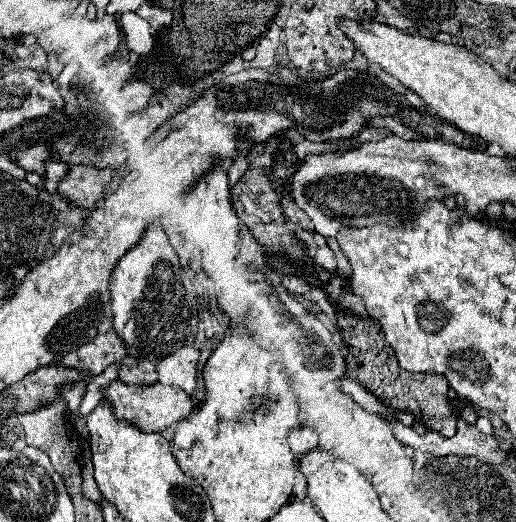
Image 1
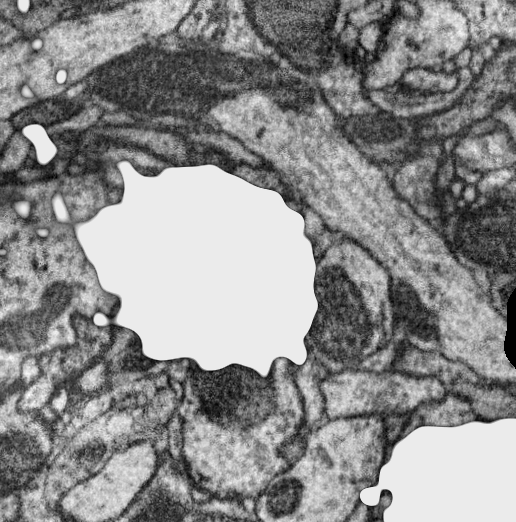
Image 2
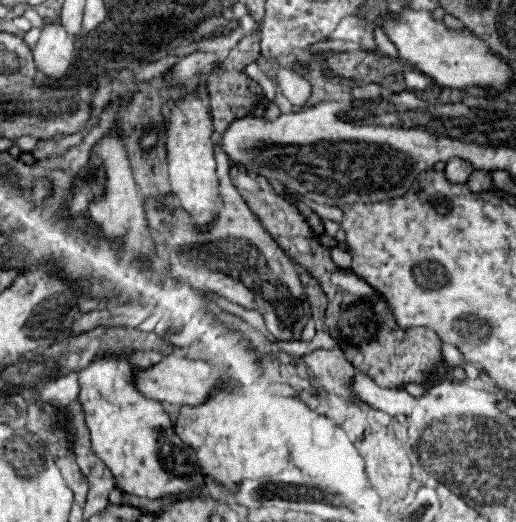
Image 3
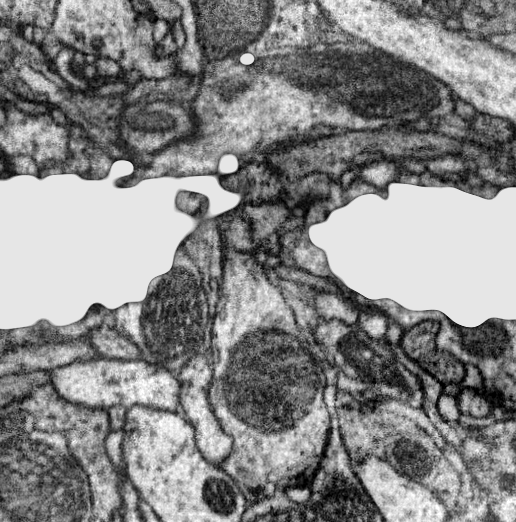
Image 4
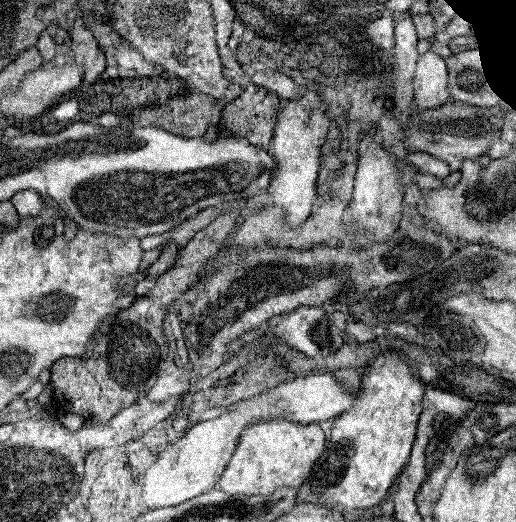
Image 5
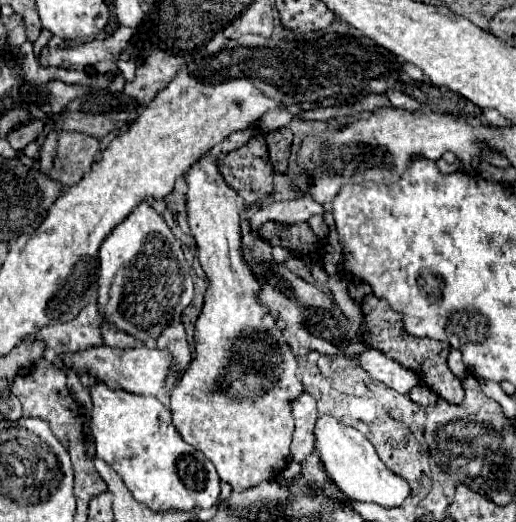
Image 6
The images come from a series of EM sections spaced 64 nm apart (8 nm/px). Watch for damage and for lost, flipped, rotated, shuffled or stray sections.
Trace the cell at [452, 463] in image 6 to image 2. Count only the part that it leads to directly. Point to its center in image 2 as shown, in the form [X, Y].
[6, 445]

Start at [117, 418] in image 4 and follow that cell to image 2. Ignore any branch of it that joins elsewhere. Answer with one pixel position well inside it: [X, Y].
[395, 423]

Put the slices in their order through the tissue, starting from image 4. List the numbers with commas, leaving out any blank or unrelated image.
4, 2, 6, 1, 3, 5

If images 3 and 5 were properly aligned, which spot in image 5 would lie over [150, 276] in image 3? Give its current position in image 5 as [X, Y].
[334, 295]

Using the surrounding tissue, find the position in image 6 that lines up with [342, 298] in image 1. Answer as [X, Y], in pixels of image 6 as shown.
[340, 266]

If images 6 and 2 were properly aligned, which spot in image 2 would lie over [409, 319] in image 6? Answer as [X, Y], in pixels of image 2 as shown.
[79, 332]

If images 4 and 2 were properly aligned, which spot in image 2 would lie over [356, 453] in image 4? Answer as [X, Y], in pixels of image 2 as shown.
[145, 450]

